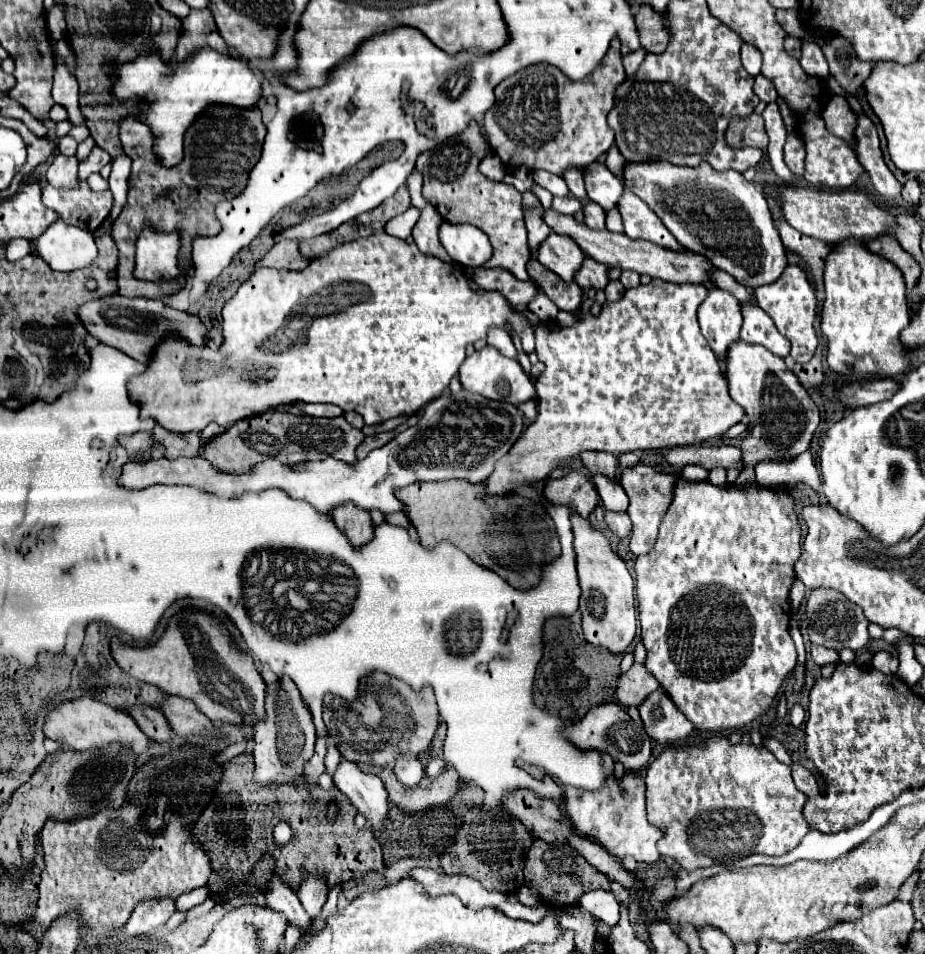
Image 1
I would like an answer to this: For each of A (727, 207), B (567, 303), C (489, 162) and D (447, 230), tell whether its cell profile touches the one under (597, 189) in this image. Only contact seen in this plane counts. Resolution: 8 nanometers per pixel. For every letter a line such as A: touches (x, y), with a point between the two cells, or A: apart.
A: touches (620, 181)
B: apart
C: apart
D: apart

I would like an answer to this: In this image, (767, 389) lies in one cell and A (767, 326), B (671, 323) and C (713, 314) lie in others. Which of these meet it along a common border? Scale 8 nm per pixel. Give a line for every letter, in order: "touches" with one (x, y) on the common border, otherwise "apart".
A: touches (762, 345)
B: touches (730, 394)
C: touches (726, 351)

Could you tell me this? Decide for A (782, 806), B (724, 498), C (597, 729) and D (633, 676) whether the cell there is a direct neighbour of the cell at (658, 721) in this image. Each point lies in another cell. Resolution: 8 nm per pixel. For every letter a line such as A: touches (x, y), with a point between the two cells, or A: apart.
A: touches (673, 745)
B: touches (678, 707)
C: touches (646, 731)
D: touches (647, 695)

